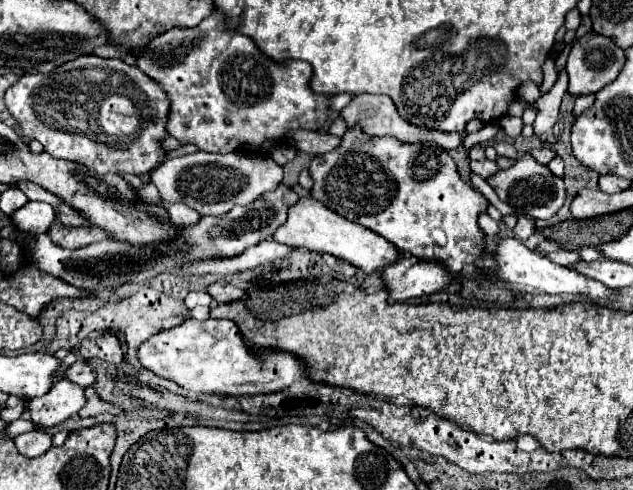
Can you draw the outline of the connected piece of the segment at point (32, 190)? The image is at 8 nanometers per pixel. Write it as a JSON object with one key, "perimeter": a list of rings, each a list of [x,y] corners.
{"perimeter":[[[18,182],[16,186],[28,196],[28,200],[40,200],[40,202],[46,202],[46,204],[50,204],[50,206],[54,206],[54,208],[60,208],[60,206],[66,204],[60,196],[56,196],[56,194],[52,194],[52,192],[48,192],[48,190],[44,190],[42,186],[38,186],[38,184],[34,184],[34,182]]]}

